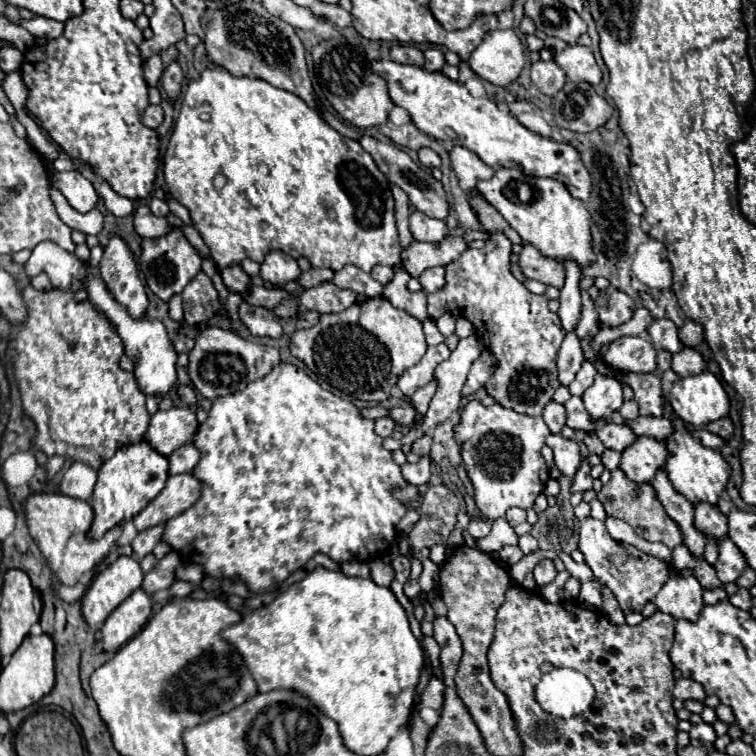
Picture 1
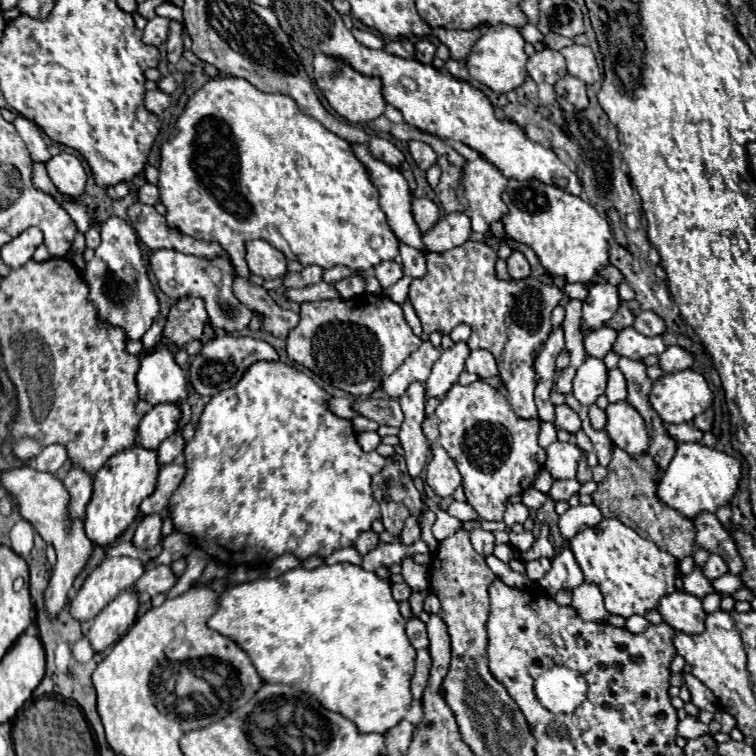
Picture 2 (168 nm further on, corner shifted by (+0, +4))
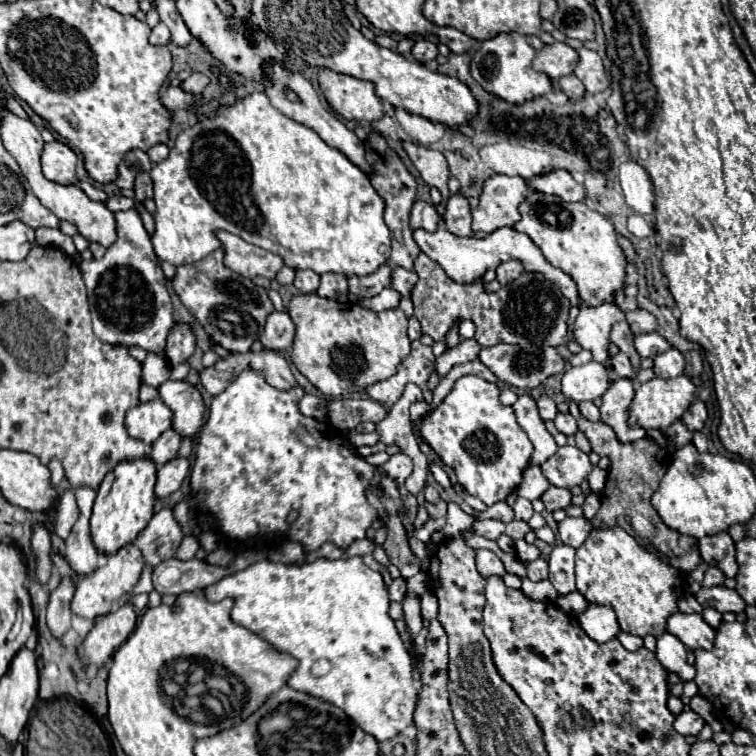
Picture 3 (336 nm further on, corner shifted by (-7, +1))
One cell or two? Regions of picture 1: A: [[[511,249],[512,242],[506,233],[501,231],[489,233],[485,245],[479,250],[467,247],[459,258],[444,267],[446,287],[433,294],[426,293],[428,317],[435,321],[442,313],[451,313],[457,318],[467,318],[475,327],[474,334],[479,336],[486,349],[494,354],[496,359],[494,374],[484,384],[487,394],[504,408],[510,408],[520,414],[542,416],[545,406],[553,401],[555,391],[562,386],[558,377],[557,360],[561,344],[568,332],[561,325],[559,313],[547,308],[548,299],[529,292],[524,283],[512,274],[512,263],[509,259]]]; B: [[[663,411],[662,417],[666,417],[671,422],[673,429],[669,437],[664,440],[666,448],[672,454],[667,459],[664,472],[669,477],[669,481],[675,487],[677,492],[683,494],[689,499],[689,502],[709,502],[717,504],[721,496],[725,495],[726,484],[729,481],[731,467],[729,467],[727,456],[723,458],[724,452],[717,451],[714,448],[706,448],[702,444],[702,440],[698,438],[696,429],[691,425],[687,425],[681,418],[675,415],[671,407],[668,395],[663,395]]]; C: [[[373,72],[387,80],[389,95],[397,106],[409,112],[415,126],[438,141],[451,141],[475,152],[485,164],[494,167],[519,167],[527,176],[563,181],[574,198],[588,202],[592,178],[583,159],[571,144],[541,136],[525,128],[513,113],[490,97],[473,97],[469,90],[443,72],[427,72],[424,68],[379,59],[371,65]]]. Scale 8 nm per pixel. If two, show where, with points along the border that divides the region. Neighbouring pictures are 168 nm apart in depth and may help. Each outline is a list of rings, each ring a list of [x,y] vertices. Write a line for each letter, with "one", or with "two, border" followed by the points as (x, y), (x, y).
A: one
B: one
C: one

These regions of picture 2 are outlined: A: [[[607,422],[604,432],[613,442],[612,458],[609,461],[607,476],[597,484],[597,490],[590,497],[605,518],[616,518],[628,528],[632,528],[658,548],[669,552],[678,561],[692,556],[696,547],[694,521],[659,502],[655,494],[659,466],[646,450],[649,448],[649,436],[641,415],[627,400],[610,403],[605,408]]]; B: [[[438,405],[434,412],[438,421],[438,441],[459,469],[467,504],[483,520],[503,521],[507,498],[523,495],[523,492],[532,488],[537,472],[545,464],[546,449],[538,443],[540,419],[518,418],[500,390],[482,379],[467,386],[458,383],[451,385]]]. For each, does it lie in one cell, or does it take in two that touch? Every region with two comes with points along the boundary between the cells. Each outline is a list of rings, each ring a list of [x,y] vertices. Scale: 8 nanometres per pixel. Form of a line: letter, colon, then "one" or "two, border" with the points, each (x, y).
A: two, border (614, 446), (618, 445), (633, 456), (638, 456), (645, 451)
B: one

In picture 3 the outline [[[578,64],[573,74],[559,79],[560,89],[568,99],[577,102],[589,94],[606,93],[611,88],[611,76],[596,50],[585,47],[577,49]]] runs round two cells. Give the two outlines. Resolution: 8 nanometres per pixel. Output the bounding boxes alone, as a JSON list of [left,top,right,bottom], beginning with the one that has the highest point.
[[573,47,611,95],[558,74,586,102]]

